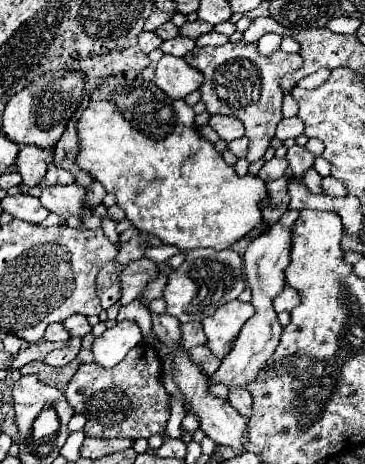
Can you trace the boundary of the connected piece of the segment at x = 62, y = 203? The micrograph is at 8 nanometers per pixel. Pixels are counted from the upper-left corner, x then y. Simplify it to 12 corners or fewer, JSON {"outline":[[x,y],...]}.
{"outline":[[43,186],[41,204],[59,216],[103,218],[103,204],[91,208],[87,190],[77,186]]}

